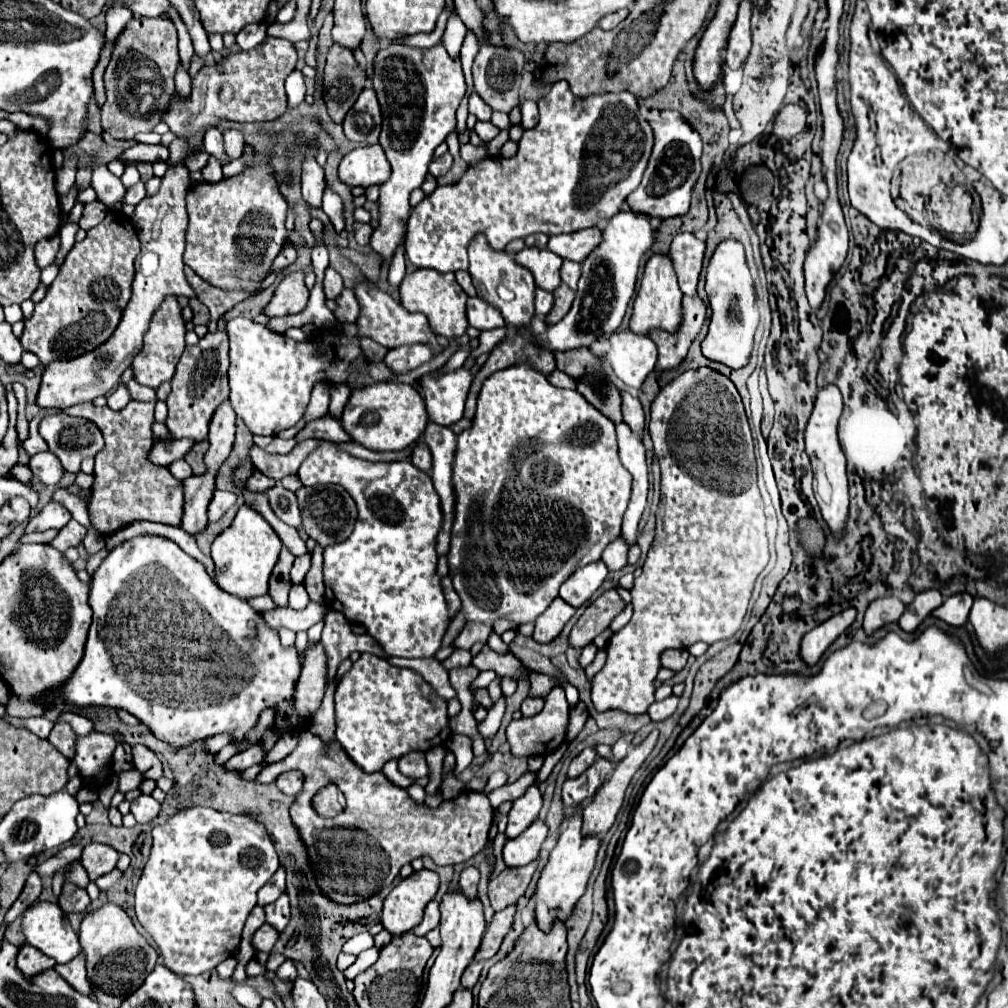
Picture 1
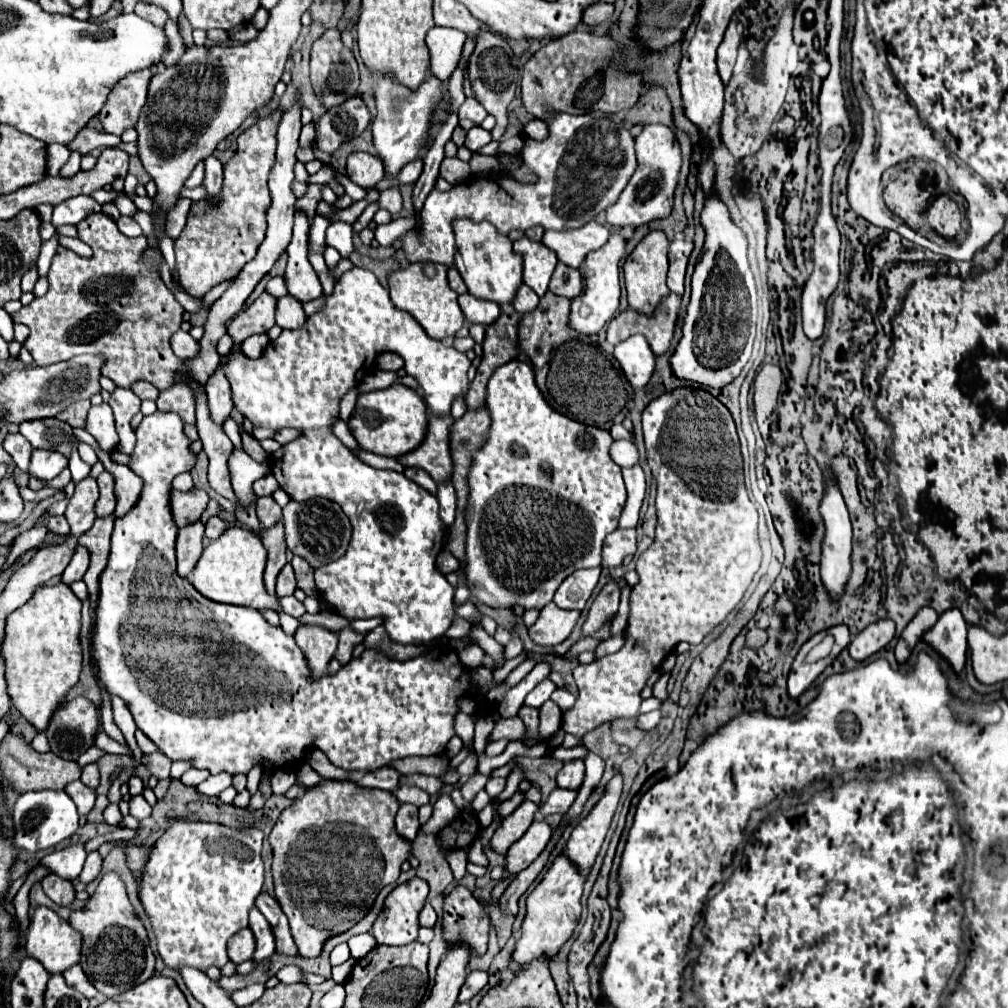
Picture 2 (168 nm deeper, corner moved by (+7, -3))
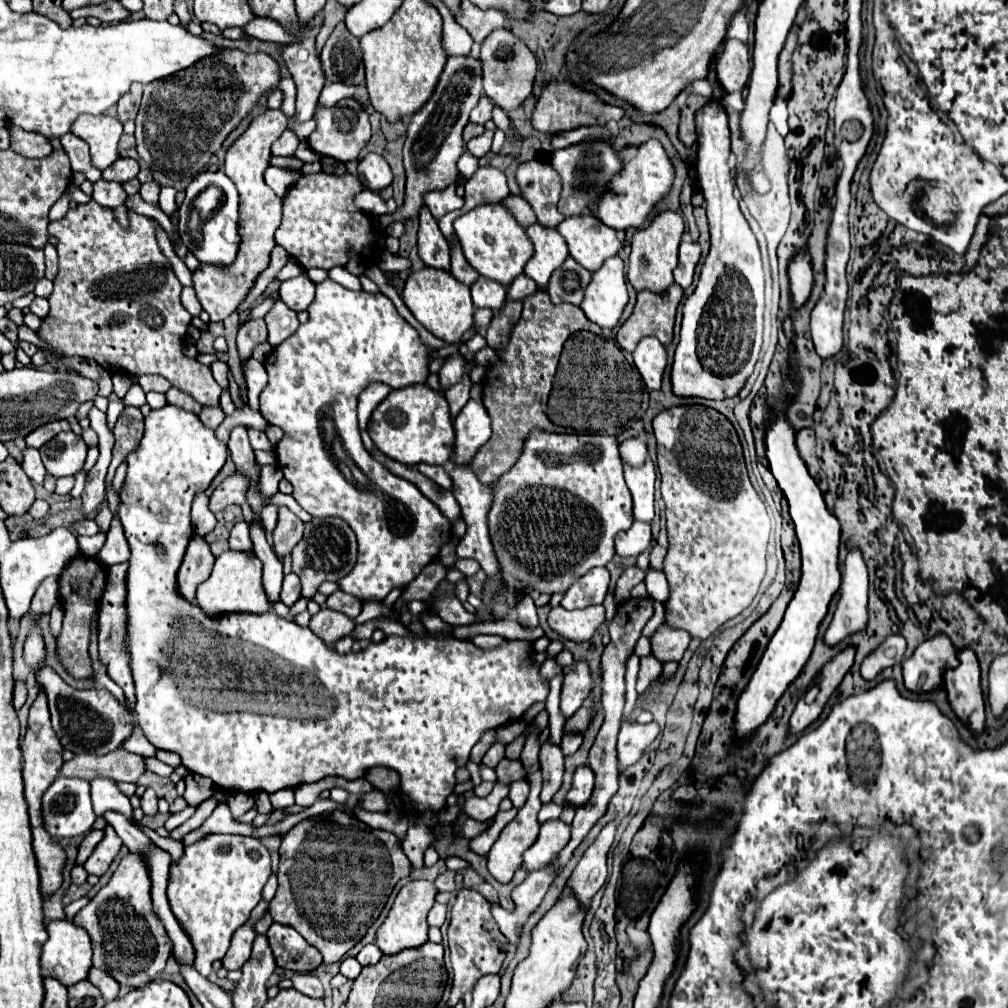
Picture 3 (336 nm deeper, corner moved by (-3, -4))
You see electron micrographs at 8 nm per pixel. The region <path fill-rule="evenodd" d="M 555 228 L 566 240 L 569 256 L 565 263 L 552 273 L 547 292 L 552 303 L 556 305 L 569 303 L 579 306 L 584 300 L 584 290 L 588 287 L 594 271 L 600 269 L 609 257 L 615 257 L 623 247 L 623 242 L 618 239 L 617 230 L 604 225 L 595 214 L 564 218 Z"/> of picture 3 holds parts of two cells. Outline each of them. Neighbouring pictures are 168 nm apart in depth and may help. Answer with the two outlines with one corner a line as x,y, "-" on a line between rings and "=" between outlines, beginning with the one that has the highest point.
595,214
564,218
555,228
566,240
569,257
593,274
623,247
617,230
604,225
=
568,256
565,263
556,269
549,279
547,292
552,303
577,306
582,304
584,290
588,287
592,274

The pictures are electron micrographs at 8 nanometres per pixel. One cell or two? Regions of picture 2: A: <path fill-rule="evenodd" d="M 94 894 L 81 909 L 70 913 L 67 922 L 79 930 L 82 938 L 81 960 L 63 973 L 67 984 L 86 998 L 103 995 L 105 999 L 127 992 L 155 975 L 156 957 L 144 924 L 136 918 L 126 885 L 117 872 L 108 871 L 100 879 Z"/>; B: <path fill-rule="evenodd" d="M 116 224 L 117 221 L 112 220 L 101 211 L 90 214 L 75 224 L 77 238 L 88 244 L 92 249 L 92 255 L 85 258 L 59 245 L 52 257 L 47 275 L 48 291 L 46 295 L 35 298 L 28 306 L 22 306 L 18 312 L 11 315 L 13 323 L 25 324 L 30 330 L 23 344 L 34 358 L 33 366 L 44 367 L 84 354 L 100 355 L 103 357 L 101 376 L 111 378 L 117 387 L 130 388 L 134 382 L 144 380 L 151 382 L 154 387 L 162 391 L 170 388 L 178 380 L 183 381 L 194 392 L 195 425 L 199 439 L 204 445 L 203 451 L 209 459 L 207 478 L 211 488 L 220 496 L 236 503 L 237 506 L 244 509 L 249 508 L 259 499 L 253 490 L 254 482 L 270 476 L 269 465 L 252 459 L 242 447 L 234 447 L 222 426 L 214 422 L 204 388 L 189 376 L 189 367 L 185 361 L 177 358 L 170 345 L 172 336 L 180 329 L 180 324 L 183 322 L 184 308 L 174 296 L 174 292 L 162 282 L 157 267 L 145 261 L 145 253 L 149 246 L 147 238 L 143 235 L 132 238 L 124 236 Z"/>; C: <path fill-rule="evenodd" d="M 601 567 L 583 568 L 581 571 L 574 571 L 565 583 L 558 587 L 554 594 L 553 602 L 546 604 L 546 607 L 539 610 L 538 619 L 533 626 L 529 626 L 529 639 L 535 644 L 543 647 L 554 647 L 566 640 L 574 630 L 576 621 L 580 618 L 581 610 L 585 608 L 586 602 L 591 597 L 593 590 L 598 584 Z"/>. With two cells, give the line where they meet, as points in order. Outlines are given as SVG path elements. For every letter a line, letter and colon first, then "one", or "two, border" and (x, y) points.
A: two, border (78, 965), (88, 979), (100, 994)
B: two, border (234, 448), (229, 453), (226, 467), (229, 472), (230, 486), (233, 489), (236, 502)
C: two, border (553, 600), (559, 607), (575, 608), (580, 611)

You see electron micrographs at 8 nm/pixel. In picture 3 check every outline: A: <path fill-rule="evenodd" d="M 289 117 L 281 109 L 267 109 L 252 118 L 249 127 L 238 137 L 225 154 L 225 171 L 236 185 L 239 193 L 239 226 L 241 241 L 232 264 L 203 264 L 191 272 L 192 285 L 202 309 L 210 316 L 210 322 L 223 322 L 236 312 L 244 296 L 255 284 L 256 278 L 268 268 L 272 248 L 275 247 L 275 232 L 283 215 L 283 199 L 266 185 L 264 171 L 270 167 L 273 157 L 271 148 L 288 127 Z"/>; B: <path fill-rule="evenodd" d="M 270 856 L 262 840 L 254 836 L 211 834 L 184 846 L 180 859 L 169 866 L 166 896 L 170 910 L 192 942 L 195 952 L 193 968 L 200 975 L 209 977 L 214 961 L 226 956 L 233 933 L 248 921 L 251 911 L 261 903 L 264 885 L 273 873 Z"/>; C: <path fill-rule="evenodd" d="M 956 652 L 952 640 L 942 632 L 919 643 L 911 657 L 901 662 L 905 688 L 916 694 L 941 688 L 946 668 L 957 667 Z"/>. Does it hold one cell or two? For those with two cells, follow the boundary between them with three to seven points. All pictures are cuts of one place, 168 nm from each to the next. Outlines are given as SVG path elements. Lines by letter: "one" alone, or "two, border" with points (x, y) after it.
A: one
B: one
C: one

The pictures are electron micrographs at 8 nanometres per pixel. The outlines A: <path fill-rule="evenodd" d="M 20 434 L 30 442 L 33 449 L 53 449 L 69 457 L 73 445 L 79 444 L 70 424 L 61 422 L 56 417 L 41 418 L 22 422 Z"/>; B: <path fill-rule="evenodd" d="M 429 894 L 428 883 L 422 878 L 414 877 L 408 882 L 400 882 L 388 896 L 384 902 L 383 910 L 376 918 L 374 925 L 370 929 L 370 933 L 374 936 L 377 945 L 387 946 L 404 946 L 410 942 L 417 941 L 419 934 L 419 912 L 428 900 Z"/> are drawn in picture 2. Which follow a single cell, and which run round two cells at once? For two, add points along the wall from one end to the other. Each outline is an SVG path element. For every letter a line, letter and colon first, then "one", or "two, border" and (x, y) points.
A: one
B: one

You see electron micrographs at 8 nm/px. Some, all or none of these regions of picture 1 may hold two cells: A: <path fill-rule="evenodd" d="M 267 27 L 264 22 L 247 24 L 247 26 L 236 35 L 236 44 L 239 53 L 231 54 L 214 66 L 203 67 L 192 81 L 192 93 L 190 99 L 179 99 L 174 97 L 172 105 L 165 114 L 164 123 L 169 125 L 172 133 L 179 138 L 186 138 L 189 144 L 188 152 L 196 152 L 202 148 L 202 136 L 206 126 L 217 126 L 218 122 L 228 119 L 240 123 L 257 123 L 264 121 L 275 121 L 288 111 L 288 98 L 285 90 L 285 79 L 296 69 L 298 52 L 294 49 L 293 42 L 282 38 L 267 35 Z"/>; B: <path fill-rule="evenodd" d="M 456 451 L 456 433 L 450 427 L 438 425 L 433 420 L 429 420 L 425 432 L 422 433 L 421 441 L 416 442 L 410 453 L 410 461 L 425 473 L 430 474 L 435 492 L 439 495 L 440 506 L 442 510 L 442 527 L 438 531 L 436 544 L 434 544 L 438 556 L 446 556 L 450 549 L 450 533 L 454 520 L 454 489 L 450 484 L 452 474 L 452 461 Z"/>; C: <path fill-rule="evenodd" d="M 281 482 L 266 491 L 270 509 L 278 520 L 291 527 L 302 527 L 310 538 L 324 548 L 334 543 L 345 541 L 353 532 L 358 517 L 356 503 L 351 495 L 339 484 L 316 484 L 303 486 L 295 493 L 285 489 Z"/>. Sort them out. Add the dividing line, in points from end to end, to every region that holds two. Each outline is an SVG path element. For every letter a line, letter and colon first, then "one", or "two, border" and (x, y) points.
A: two, border (267, 35), (253, 48), (240, 51)
B: two, border (421, 441), (424, 442), (430, 451), (431, 465), (429, 472)
C: two, border (295, 493), (300, 510), (301, 526)

